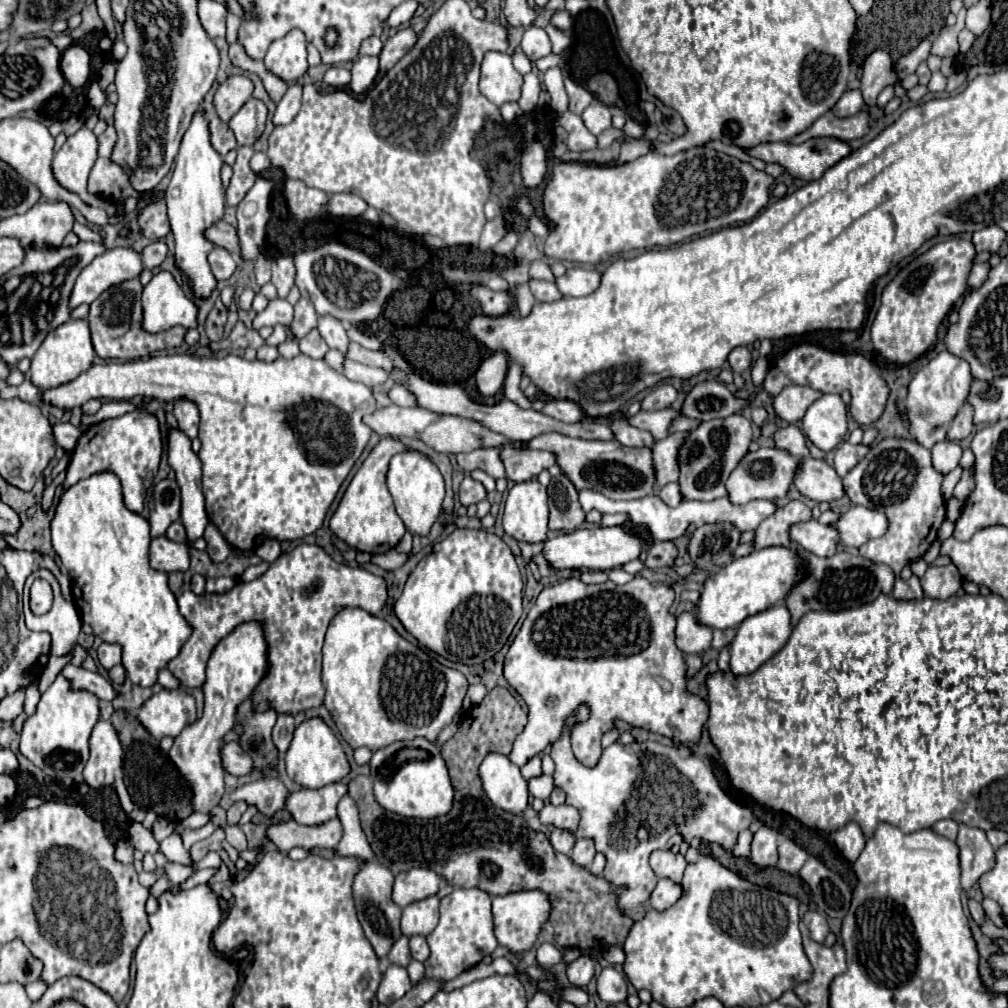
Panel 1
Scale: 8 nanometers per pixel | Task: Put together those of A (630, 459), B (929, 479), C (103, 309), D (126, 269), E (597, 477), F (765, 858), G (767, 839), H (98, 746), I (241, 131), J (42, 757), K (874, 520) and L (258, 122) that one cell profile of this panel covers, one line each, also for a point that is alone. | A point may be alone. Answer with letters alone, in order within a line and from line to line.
A E
B
C
D
F G
H
I L
J
K

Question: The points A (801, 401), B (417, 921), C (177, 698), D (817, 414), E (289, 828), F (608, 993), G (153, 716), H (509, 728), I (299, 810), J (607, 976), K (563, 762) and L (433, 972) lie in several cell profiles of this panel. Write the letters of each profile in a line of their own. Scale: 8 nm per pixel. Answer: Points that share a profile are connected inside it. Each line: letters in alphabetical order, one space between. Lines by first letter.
A
B
C G
D
E
F J
H
I
K
L

